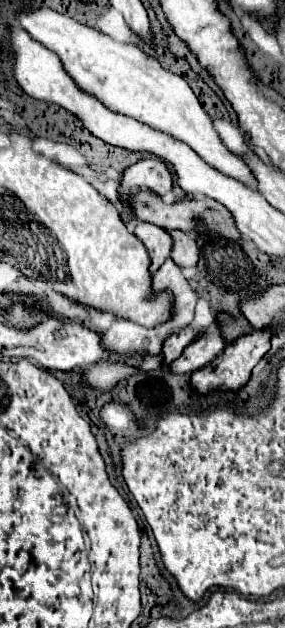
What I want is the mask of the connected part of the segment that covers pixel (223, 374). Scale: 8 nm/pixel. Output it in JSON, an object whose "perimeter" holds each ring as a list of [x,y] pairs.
{"perimeter":[[[255,331],[251,335],[239,337],[233,345],[227,345],[221,355],[217,355],[209,365],[201,367],[191,375],[191,389],[199,395],[207,395],[209,391],[239,391],[251,375],[251,369],[259,363],[259,359],[269,351],[269,331]]]}

